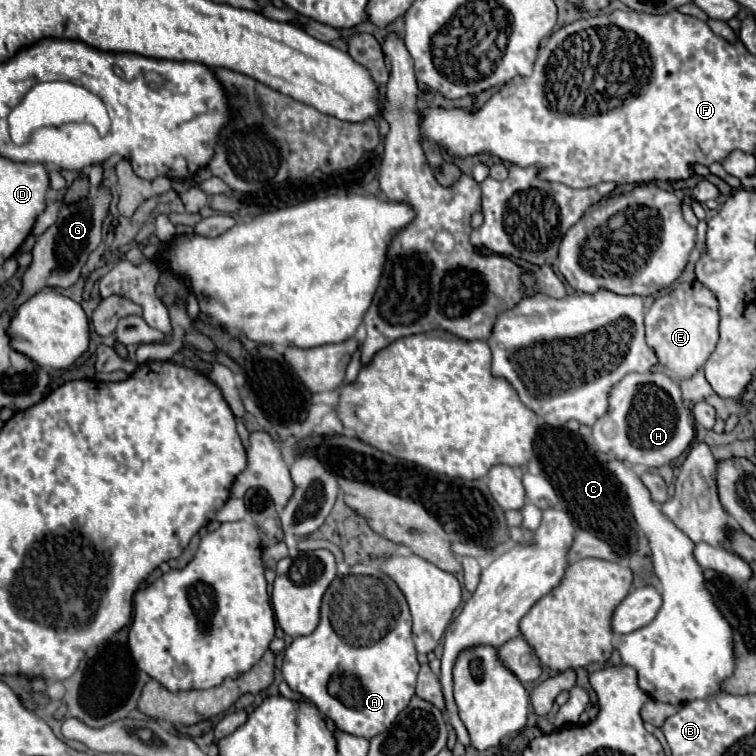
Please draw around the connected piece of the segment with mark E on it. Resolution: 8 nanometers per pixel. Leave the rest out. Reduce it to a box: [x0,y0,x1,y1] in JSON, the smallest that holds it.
[645,283,719,379]

